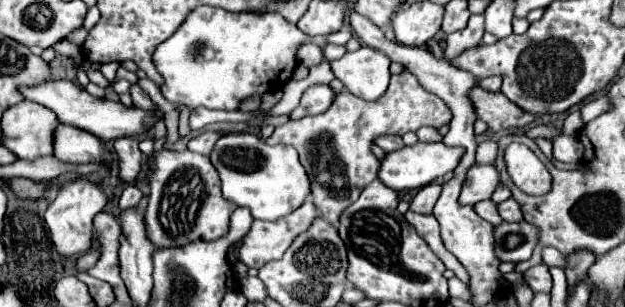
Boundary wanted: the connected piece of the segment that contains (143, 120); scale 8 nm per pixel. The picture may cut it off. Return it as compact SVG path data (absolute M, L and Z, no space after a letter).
M47 79L43 83L37 83L37 85L27 85L27 87L19 87L23 99L27 101L35 101L39 105L45 105L49 107L57 119L61 123L67 123L67 125L73 125L73 127L79 127L83 131L89 131L93 133L95 137L103 139L103 141L109 141L109 139L117 139L117 137L129 137L129 135L139 135L143 133L149 125L155 123L155 115L161 113L155 111L155 113L147 113L147 111L141 111L137 107L133 109L127 109L123 103L115 103L115 101L107 101L107 99L97 99L93 95L89 95L83 87L79 87L77 83L73 81L55 81L55 79Z

